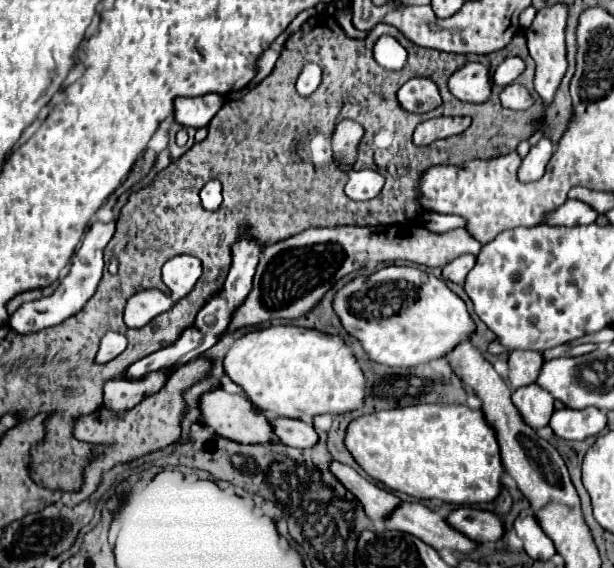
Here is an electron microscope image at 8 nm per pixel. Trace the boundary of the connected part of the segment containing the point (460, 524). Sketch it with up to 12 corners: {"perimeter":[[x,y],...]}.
{"perimeter":[[476,508],[450,512],[448,524],[474,542],[498,542],[504,522]]}

